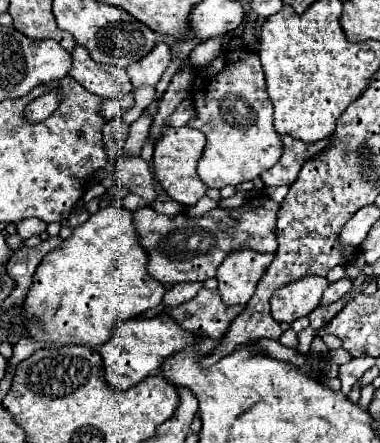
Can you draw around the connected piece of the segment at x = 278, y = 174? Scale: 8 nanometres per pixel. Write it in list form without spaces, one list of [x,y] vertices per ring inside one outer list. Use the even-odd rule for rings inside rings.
[[[282,135],[282,143],[284,143],[284,153],[280,157],[280,161],[264,171],[260,177],[264,181],[264,185],[292,185],[294,179],[298,177],[300,167],[314,157],[320,149],[324,149],[328,145],[328,139],[316,141],[316,143],[304,143],[300,139],[294,139],[292,135]]]

